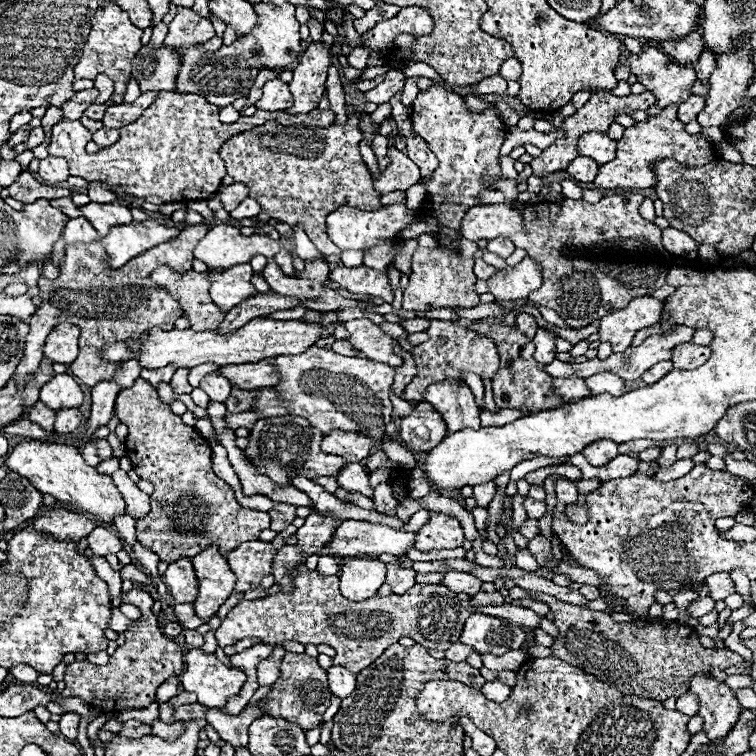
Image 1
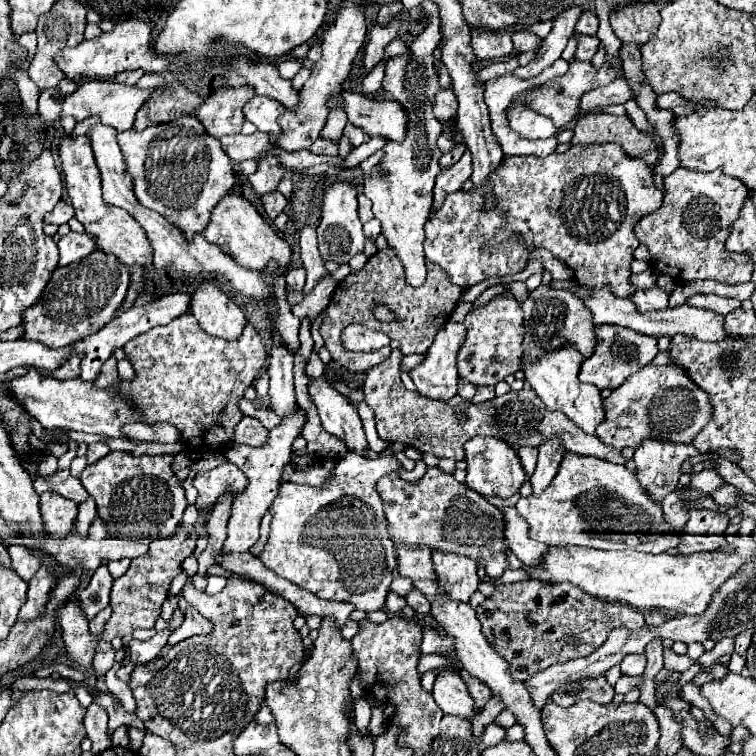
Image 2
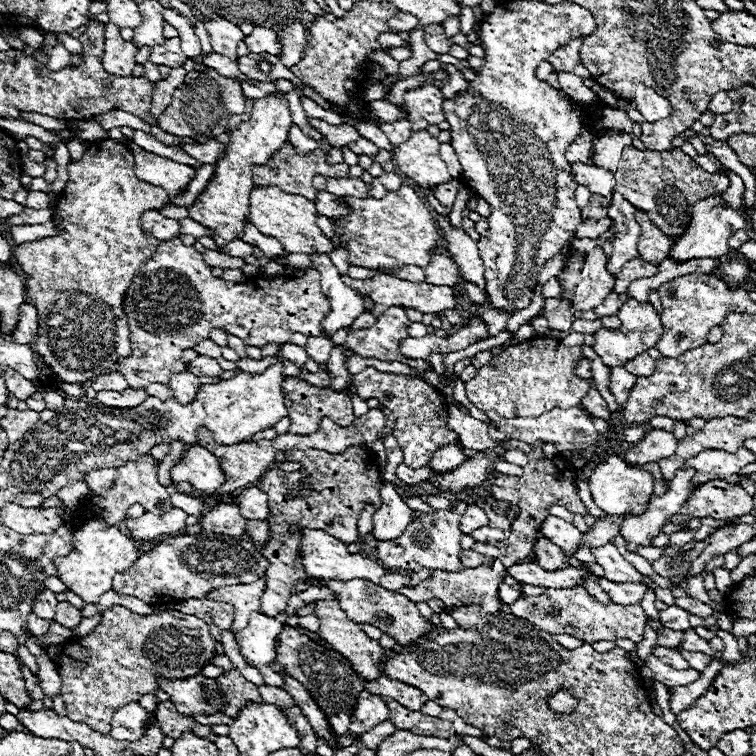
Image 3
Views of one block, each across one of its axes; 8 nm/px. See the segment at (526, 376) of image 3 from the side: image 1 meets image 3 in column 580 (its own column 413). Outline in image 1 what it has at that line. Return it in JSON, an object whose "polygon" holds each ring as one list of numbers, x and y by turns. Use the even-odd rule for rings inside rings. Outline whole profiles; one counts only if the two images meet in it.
{"polygon":[[430,320,430,328,426,330,426,334,430,336,428,342,414,346,414,352,412,352,418,366,418,376,404,390,406,400,424,400,422,392,424,388,428,388,428,384,458,380,458,372,462,370,476,372,482,378,492,378,496,374,500,360,492,340,478,338,474,332,466,330,464,326,458,326,454,322,444,322,444,320]]}

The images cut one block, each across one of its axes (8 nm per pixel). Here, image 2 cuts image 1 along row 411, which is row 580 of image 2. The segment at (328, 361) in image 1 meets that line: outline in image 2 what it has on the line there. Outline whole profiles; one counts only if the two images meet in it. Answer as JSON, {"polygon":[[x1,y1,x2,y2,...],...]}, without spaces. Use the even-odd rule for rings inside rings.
{"polygon":[[392,448,382,450,376,458,364,458,360,454,348,452,344,458,340,458,332,484,324,488,282,482,278,496,268,508,272,514,270,536,264,550,258,556,260,562,266,568,274,570,278,576,290,580,292,584,298,584,304,590,310,590,312,594,324,600,350,602,352,606,364,612,380,610,390,592,392,570,396,566,396,550,392,540,388,538,382,504,376,494,376,482,378,478,386,474,398,474,400,470,402,466]]}

